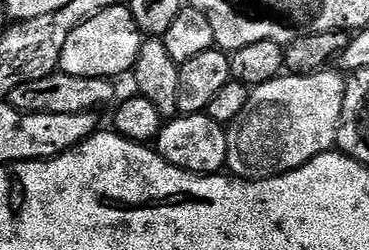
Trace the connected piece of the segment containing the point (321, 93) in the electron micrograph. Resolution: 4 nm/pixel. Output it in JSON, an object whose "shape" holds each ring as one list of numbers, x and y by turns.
{"shape":[[331,72,310,73,304,77,284,75,251,89,251,98,249,103,245,103,245,111,241,111,239,118,227,129,226,168,230,176,244,181,279,177,283,173,300,169,317,155,332,152,336,148,335,136,339,130,347,83,338,72]]}

